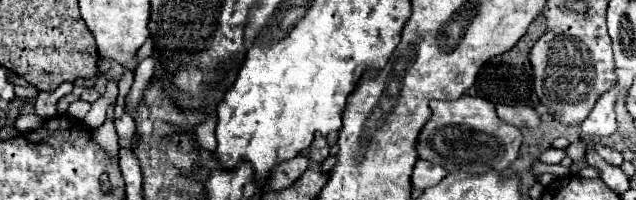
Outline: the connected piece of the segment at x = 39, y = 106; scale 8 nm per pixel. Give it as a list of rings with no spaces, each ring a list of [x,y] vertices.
[[[70,82],[62,84],[62,86],[60,86],[58,90],[54,90],[54,92],[40,92],[40,94],[36,96],[36,102],[34,102],[34,114],[42,116],[42,118],[52,118],[52,116],[56,116],[56,102],[58,102],[62,96],[70,94],[70,92],[72,92],[72,84],[70,84]]]

